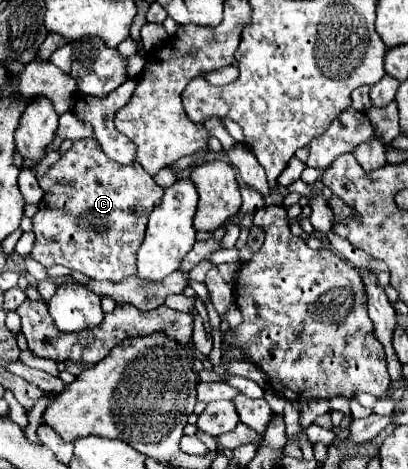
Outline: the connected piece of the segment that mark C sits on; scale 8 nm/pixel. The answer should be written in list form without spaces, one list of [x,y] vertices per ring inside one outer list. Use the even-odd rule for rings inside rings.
[[[88,137],[74,141],[60,161],[54,163],[42,179],[38,179],[38,183],[44,189],[44,197],[40,201],[40,211],[32,217],[36,243],[30,257],[34,261],[42,263],[44,267],[64,265],[98,281],[122,281],[130,275],[136,275],[136,251],[144,241],[148,215],[164,195],[164,189],[154,183],[140,163],[116,163],[104,155],[96,139]]]

